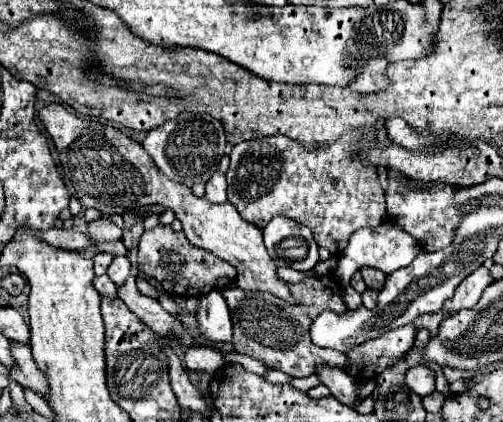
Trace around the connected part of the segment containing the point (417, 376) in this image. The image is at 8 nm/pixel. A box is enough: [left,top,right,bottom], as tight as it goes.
[405,365,435,397]

